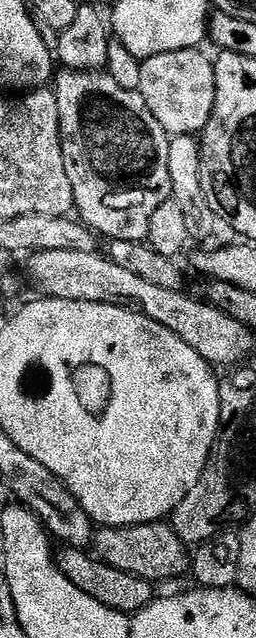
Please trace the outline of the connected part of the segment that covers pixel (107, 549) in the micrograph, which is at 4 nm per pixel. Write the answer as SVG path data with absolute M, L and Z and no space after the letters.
M148 522L142 526L98 529L93 535L91 550L110 570L132 574L134 578L146 580L173 578L176 574L183 573L184 570L186 573L187 570L187 547L185 543L179 541L172 525L161 522Z

